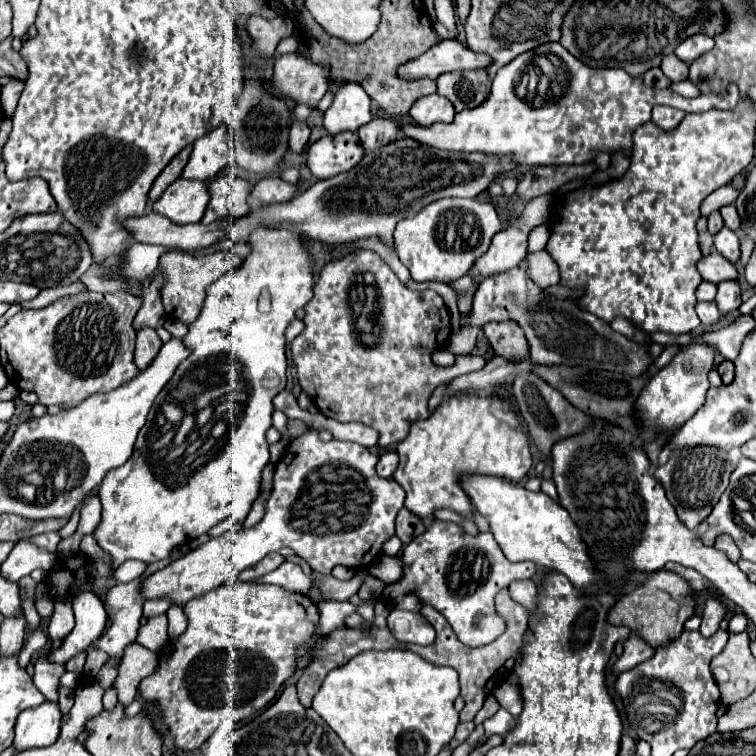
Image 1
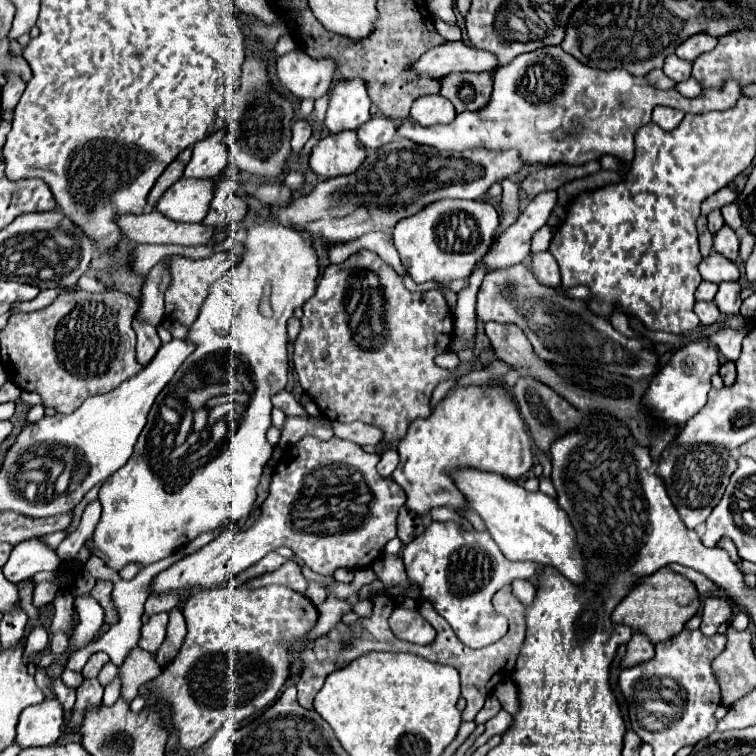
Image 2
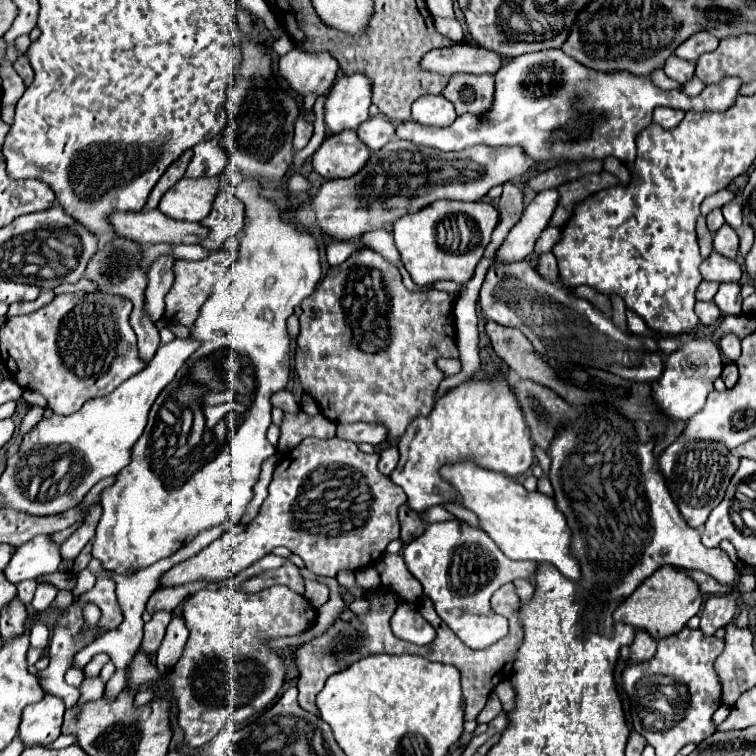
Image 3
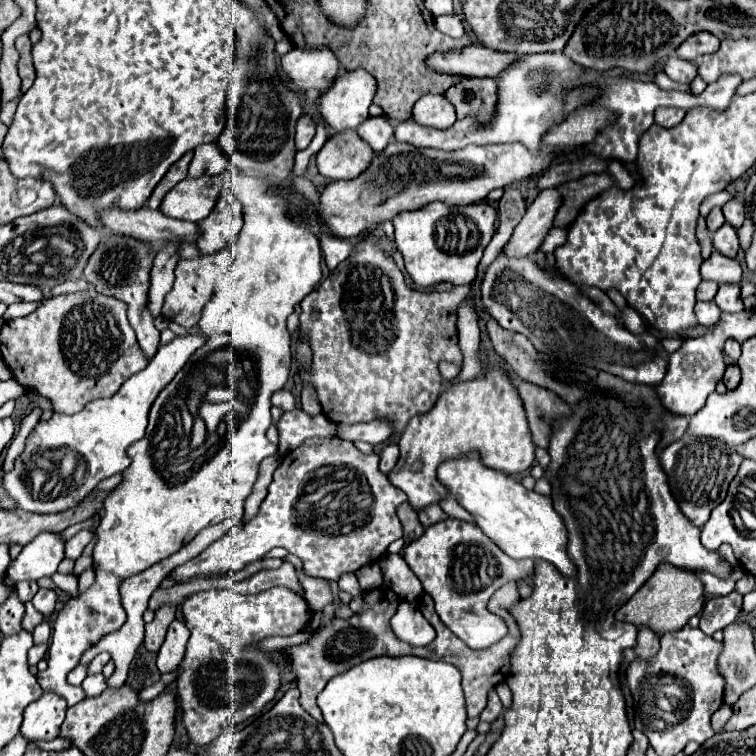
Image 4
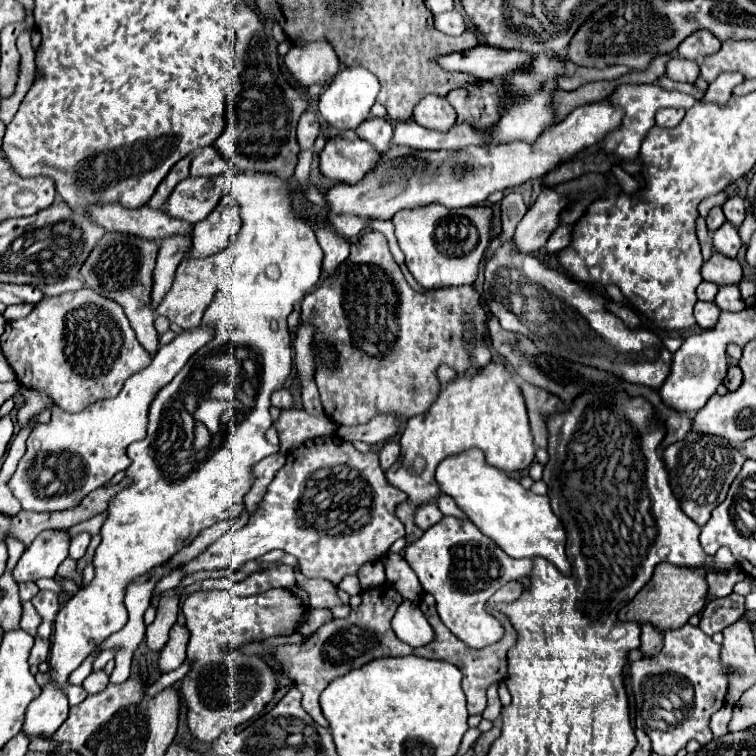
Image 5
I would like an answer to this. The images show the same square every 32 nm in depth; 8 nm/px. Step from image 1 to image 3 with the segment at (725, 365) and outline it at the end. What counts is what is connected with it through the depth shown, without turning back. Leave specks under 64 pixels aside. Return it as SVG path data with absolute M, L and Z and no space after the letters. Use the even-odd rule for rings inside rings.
M730 362L730 364L724 366L724 370L722 370L722 380L724 380L726 388L732 388L732 386L736 384L736 380L738 380L738 368L736 368L734 362Z

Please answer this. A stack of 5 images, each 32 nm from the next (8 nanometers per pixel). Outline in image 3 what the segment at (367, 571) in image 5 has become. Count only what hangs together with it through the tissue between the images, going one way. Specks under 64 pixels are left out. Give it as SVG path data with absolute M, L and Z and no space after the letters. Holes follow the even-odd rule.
M366 566L356 572L356 586L358 588L374 588L378 584L380 584L380 576L374 570L374 566Z

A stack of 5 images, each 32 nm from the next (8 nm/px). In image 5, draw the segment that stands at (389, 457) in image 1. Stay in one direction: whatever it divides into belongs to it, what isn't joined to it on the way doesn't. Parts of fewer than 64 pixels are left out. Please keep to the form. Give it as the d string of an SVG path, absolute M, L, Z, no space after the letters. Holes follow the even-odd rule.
M386 442L386 446L380 450L380 468L386 472L398 460L398 454L400 454L400 444Z

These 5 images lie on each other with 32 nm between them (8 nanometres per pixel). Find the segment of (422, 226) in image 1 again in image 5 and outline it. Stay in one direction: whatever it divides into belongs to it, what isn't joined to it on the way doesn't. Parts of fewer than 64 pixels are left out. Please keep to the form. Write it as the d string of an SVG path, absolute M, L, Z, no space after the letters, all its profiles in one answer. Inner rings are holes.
M428 204L416 210L398 212L392 222L396 226L396 238L400 250L406 256L406 266L416 282L424 288L442 288L442 286L462 286L472 284L478 276L478 268L484 256L484 250L492 238L492 208L488 206L468 206L468 208L444 208L442 204Z

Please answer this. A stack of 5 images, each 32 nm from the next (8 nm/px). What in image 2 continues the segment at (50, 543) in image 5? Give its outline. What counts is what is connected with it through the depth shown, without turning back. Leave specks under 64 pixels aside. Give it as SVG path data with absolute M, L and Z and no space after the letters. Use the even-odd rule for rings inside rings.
M26 540L14 546L8 564L4 564L2 572L10 582L22 582L26 578L32 578L32 574L46 570L54 572L60 566L58 554L42 544L40 540Z

